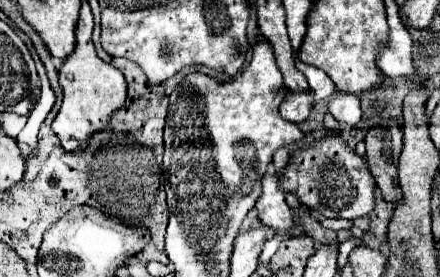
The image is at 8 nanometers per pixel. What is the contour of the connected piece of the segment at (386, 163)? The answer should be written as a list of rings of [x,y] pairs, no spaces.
[[[393,125],[369,129],[365,137],[369,171],[375,177],[375,183],[381,189],[383,199],[389,203],[397,203],[403,199],[403,191],[397,179],[397,165],[403,149],[401,133],[401,127]]]

